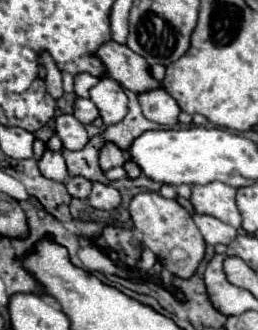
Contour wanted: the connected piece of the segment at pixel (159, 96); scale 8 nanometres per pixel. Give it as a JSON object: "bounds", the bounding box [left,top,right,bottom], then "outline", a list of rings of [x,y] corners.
{"bounds":[138,90,180,126],"outline":[[[150,90],[138,96],[138,102],[142,106],[142,112],[148,120],[162,124],[162,126],[176,126],[180,108],[174,104],[174,98],[166,90]]]}

